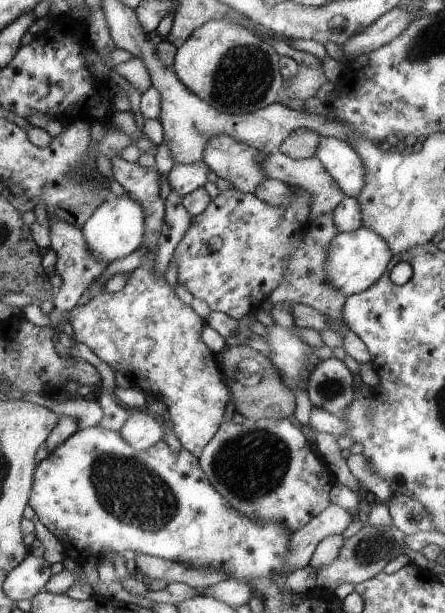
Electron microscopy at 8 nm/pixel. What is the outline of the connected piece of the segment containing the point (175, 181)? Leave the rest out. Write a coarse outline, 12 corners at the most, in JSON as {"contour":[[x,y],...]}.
{"contour":[[202,163],[175,164],[168,174],[171,189],[185,197],[208,183]]}

